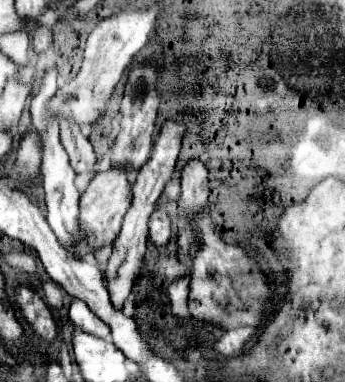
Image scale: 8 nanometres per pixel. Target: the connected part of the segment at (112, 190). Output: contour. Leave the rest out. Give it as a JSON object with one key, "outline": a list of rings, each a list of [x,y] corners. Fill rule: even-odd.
{"outline":[[[109,169],[105,173],[97,173],[93,181],[87,185],[87,189],[81,193],[79,199],[79,219],[81,219],[81,231],[85,231],[85,243],[77,243],[77,247],[69,247],[71,253],[77,255],[77,259],[85,259],[87,255],[95,255],[105,245],[111,245],[121,229],[123,215],[129,209],[131,203],[131,185],[135,181],[135,173],[131,169]]]}

